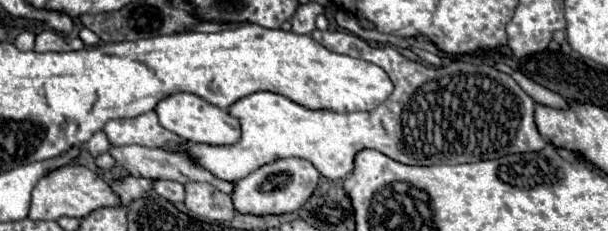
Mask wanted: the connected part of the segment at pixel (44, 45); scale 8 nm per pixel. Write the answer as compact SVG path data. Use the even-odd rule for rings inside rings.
M45 29L45 31L37 33L37 39L35 39L35 51L37 53L45 53L45 51L77 51L77 49L85 49L83 41L79 41L77 37L61 35L61 33L51 31L51 29Z

